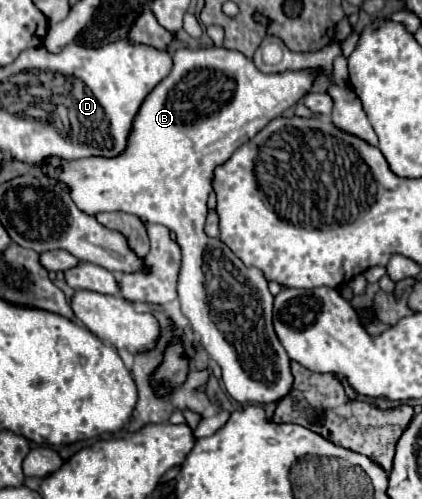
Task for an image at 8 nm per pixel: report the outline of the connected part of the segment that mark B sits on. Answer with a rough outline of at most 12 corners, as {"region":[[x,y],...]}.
{"region":[[181,48],[119,158],[37,164],[175,232],[181,312],[241,404],[289,392],[273,294],[203,232],[213,168],[311,90]]}

